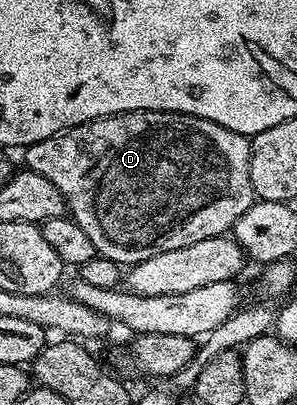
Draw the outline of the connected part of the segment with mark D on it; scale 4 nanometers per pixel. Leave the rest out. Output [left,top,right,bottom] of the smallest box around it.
[25,112,257,266]

